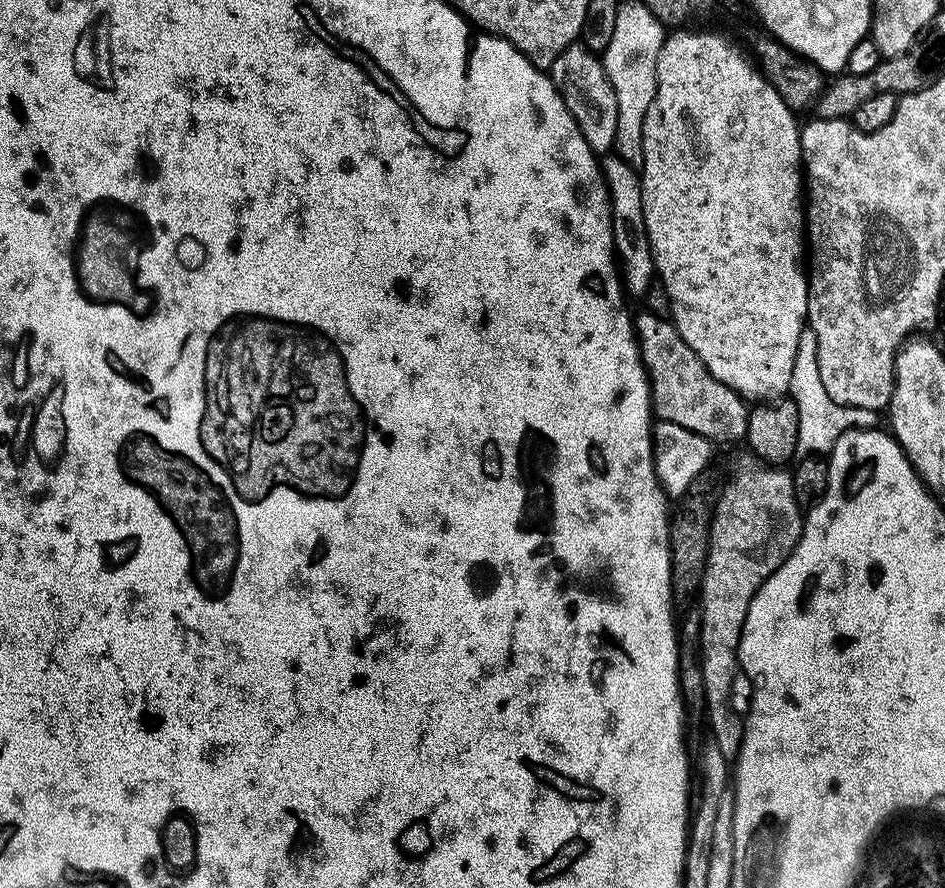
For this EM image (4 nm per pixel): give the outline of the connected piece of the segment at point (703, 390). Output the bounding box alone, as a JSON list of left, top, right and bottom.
[635,310,749,445]

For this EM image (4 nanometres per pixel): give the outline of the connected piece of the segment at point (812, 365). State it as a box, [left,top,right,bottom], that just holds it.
[789,327,879,459]

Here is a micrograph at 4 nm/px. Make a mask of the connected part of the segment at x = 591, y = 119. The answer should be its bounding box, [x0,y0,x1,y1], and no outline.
[550,42,618,153]

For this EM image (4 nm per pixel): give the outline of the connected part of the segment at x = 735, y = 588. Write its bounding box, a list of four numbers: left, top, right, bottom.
[698,462,805,762]

